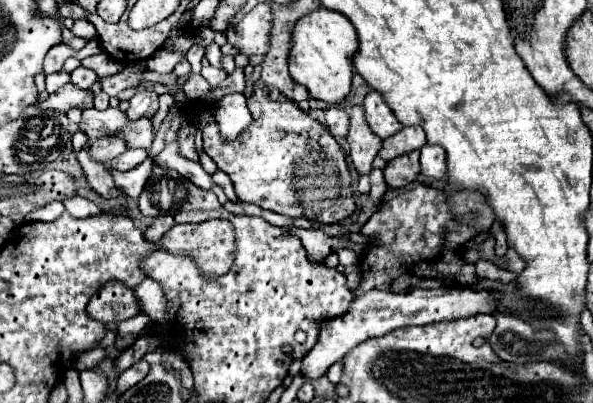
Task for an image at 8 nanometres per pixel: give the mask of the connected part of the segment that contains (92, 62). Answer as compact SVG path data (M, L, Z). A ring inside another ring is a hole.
M100 53L100 55L94 55L94 57L86 57L82 61L84 67L96 71L98 77L106 77L106 75L116 75L118 71L124 69L124 64L116 63L108 53Z

